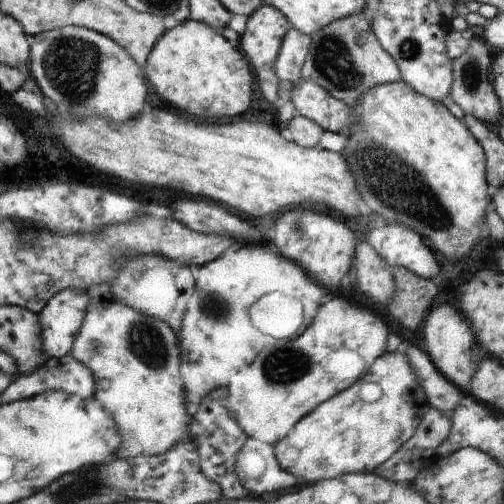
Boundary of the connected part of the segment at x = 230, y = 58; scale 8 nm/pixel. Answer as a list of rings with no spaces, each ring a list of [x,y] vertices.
[[[189,19],[167,30],[152,50],[145,70],[148,82],[168,104],[196,118],[240,116],[252,100],[252,72],[246,58],[216,29],[202,22]]]

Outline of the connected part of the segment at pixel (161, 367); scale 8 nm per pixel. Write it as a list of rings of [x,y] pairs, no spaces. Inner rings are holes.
[[[108,294],[108,300],[100,296],[92,298],[92,310],[84,314],[83,326],[72,344],[70,356],[94,374],[97,382],[93,397],[112,415],[116,430],[124,434],[124,444],[132,444],[132,456],[164,454],[178,442],[190,440],[188,426],[194,415],[188,412],[188,401],[183,394],[178,344],[179,337],[162,320],[133,310],[114,294]]]

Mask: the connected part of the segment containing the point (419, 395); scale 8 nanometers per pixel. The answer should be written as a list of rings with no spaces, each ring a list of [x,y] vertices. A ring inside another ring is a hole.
[[[400,349],[394,354],[384,354],[384,358],[375,362],[362,380],[325,401],[323,405],[316,406],[316,409],[300,421],[283,441],[276,442],[273,446],[274,456],[283,472],[292,474],[300,482],[316,483],[353,473],[374,473],[414,437],[417,424],[420,424],[422,416],[430,409],[429,402],[430,399],[422,390],[419,378],[416,378],[416,371],[408,364],[406,354],[402,354]],[[364,382],[373,382],[381,386],[383,394],[380,400],[364,402],[361,399],[359,392]]]

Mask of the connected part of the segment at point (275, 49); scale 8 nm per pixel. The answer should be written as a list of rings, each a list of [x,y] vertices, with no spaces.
[[[263,4],[250,14],[248,22],[246,22],[246,32],[241,36],[241,50],[250,58],[252,70],[256,72],[257,88],[264,95],[264,98],[274,103],[278,98],[279,78],[275,71],[276,58],[279,58],[282,49],[284,34],[291,29],[292,26],[282,11],[276,10],[274,6]]]

